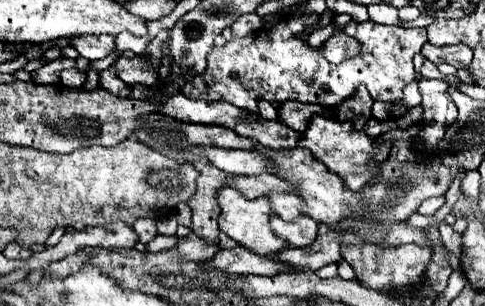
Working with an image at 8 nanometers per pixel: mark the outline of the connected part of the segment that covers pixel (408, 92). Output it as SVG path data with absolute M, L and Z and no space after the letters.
M412 81L410 85L406 85L404 97L402 97L400 103L406 105L406 109L412 109L412 107L420 105L420 89L418 89L418 81Z

